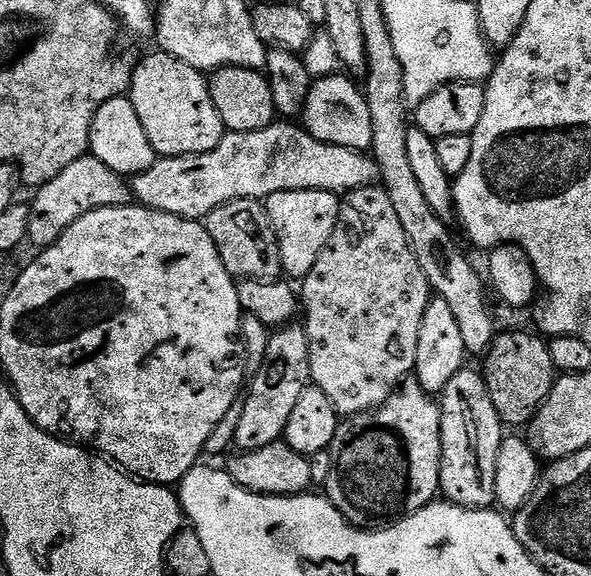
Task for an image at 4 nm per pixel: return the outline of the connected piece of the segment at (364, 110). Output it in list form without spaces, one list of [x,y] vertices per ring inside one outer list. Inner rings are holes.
[[[341,73],[316,80],[305,102],[303,127],[319,141],[365,153],[372,145],[371,116],[364,90],[352,82],[356,83]]]

